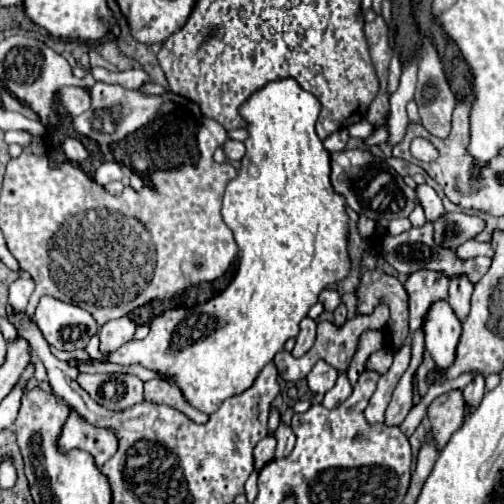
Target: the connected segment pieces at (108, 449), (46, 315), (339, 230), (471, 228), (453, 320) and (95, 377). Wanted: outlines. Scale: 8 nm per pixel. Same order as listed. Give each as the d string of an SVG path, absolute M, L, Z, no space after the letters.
M70 416L62 428L60 450L66 452L72 448L82 448L82 450L90 452L94 456L96 464L104 466L104 462L108 462L114 456L118 442L110 430L90 426L80 416L74 416L74 418Z
M52 296L40 298L34 312L34 322L46 342L58 350L84 348L90 336L98 330L94 318L86 310Z
M282 78L282 80L274 80L274 82L268 82L264 88L256 90L242 106L240 106L240 116L242 120L246 122L246 130L248 130L248 138L244 140L244 146L246 146L246 154L242 158L242 166L238 170L238 176L228 184L226 188L226 194L224 194L224 204L222 204L222 218L224 222L228 224L228 228L234 232L234 238L236 238L236 244L240 248L240 260L238 260L238 272L234 276L234 280L228 284L228 288L210 298L208 302L204 304L196 304L192 308L172 308L172 310L166 310L162 312L160 316L156 316L152 322L150 322L150 334L144 338L144 340L132 340L128 344L124 344L122 348L118 348L114 354L108 356L108 362L114 362L114 364L122 364L122 366L132 366L132 364L140 364L148 370L154 370L160 374L160 378L172 378L174 380L174 386L180 388L184 400L188 404L192 404L194 408L198 408L200 412L204 414L212 414L220 408L220 404L230 398L230 396L236 396L236 394L242 394L246 392L258 378L258 374L262 372L262 368L272 362L272 358L276 356L276 352L280 352L286 344L288 338L296 338L298 336L298 324L300 320L308 314L308 310L316 304L318 300L318 294L332 282L338 282L342 280L346 274L348 274L348 268L350 268L350 260L348 260L348 254L346 254L346 234L348 234L348 216L346 216L346 202L344 198L332 188L330 184L330 152L322 146L322 140L318 138L316 130L314 130L314 124L318 120L318 114L320 114L320 102L316 100L314 94L306 92L294 78Z
M444 212L434 222L434 242L436 246L456 250L466 240L476 238L484 230L486 222L480 216L470 216L464 212Z
M436 300L430 304L422 322L422 332L426 338L426 350L432 354L438 368L444 370L452 364L460 330L460 320L448 300Z
M80 374L78 384L94 402L112 412L124 412L144 400L144 384L134 374Z

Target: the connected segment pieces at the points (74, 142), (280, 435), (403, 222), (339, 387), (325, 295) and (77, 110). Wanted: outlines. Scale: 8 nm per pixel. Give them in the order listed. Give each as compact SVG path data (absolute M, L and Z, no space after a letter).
M66 138L62 142L62 150L64 150L66 158L72 162L84 162L88 158L88 150L84 148L84 144L78 138Z
M280 424L280 428L276 430L276 440L278 440L278 444L276 444L276 454L274 454L274 458L286 458L286 456L292 452L294 442L296 442L296 436L294 436L294 432L290 430L290 426Z
M398 218L398 220L390 220L386 230L388 230L388 234L396 236L396 234L402 234L402 232L406 232L408 228L412 228L412 224L408 222L408 218Z
M340 374L336 380L336 386L324 394L324 400L322 400L324 408L336 408L350 396L350 392L352 390L350 390L350 382L348 382L346 374Z
M326 288L326 290L320 294L320 302L324 304L324 310L334 312L336 306L340 304L340 294L338 294L338 290L330 290L330 288Z
M62 88L60 98L72 116L80 116L90 108L90 94L84 88Z

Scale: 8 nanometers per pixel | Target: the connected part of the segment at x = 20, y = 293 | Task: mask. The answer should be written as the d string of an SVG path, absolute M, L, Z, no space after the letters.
M20 276L12 286L10 286L10 296L8 302L16 308L16 310L24 310L28 306L28 300L32 296L34 290L34 280L30 276Z

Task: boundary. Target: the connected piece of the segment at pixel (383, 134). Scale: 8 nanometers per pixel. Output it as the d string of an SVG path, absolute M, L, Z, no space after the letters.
M380 126L380 128L376 128L376 130L374 130L366 140L364 140L364 146L370 148L370 146L376 146L376 144L384 144L386 138L388 138L386 126Z

